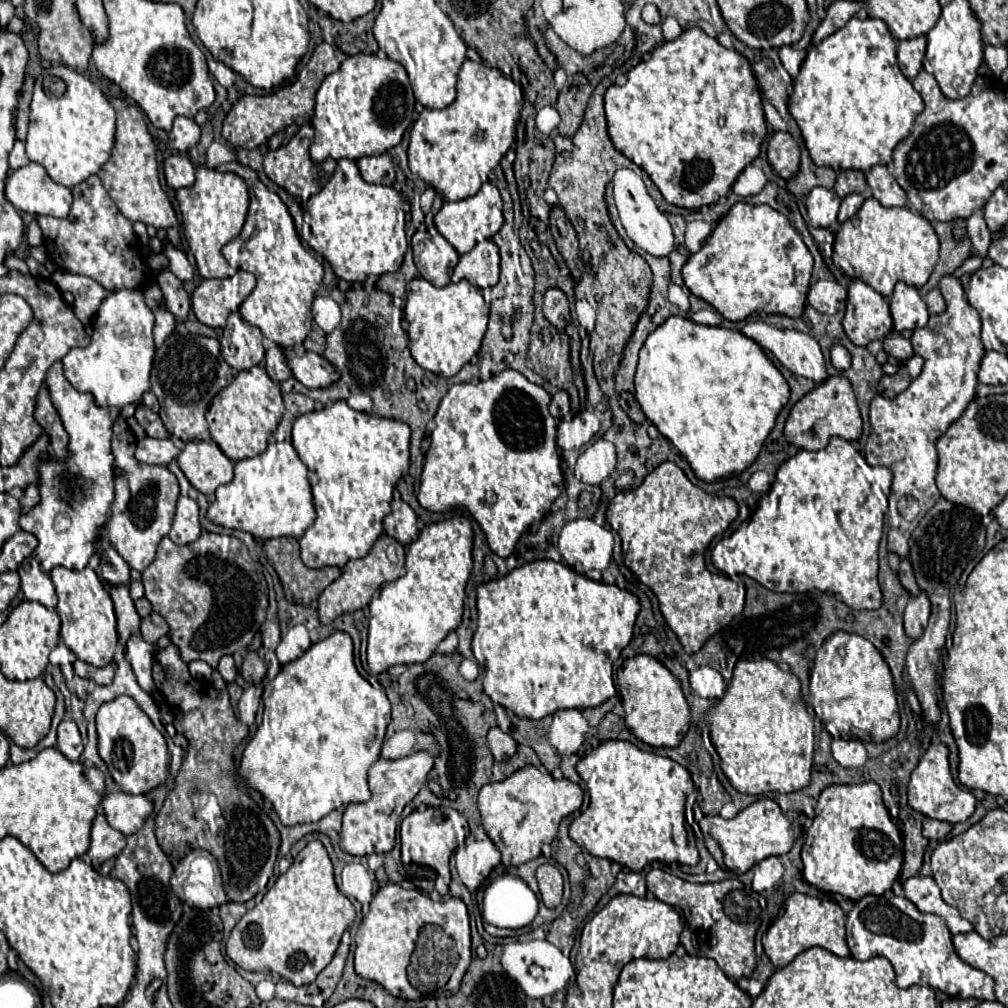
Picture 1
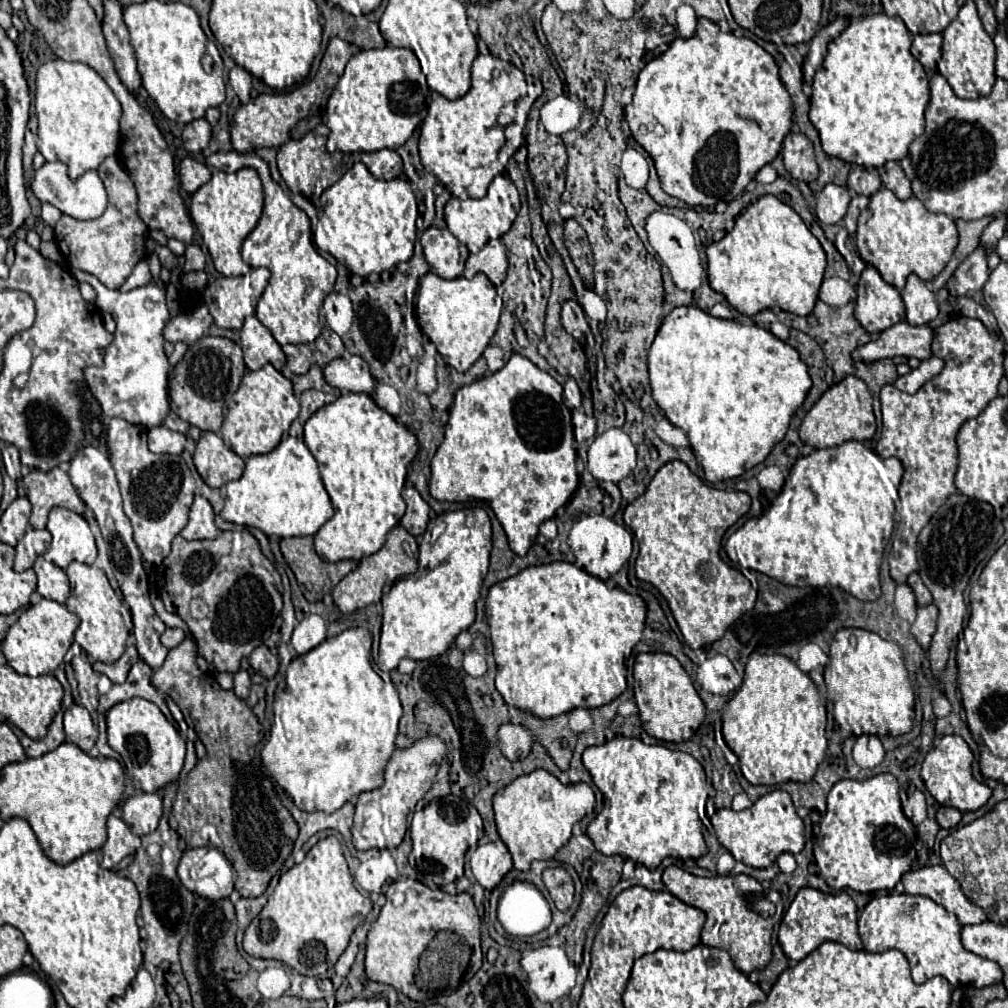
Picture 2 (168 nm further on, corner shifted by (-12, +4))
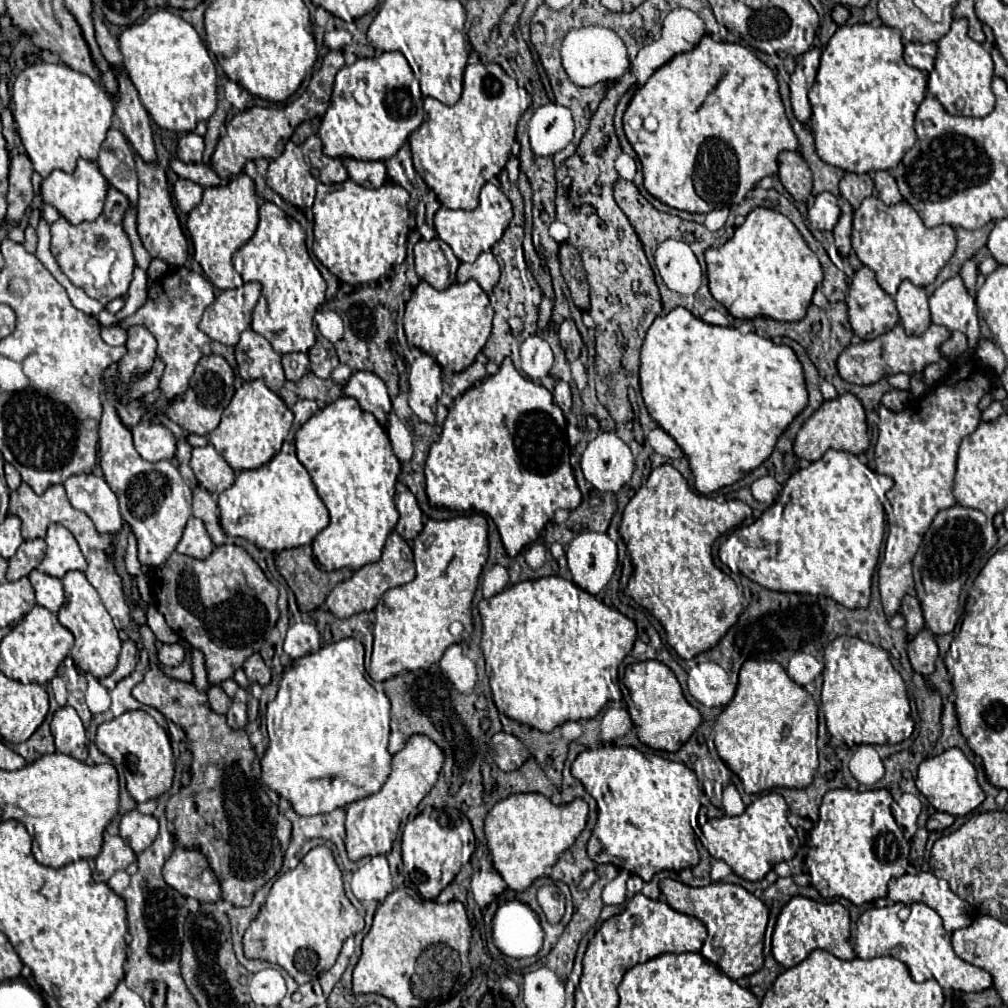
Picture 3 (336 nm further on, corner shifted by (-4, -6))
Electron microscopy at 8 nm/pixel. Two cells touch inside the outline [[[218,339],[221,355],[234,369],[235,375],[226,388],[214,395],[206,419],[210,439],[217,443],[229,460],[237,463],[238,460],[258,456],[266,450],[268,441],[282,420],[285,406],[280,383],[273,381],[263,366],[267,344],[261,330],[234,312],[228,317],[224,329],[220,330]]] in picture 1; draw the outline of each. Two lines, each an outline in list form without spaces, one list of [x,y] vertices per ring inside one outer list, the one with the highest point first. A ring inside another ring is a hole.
[[[238,312],[230,314],[218,339],[221,355],[235,373],[265,363],[267,344],[263,333],[245,322]]]
[[[263,365],[253,366],[249,370],[235,373],[233,381],[214,395],[207,409],[206,419],[210,439],[215,441],[223,454],[234,463],[237,463],[238,460],[244,460],[244,458],[252,458],[262,454],[266,450],[274,430],[278,428],[279,421],[282,420],[285,411],[282,395],[280,383],[276,383],[269,377]]]

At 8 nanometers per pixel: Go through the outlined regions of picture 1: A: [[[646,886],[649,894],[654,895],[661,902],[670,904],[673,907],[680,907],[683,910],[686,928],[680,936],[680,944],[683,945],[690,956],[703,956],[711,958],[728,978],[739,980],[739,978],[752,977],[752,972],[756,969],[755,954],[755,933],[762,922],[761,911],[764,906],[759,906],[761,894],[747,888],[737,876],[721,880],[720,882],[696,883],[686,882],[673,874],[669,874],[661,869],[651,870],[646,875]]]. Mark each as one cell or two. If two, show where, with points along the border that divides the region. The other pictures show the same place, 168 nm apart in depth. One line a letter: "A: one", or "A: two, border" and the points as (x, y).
A: one

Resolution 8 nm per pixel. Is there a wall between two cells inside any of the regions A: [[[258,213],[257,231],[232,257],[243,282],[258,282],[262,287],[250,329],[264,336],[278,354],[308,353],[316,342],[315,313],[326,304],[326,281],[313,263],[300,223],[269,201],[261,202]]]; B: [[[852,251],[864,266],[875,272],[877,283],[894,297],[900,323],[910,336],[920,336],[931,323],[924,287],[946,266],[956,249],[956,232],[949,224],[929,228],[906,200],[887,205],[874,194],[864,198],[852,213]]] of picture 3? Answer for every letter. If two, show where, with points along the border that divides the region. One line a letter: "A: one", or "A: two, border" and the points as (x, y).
A: one
B: two, border (923, 287), (905, 279), (898, 286), (894, 297)

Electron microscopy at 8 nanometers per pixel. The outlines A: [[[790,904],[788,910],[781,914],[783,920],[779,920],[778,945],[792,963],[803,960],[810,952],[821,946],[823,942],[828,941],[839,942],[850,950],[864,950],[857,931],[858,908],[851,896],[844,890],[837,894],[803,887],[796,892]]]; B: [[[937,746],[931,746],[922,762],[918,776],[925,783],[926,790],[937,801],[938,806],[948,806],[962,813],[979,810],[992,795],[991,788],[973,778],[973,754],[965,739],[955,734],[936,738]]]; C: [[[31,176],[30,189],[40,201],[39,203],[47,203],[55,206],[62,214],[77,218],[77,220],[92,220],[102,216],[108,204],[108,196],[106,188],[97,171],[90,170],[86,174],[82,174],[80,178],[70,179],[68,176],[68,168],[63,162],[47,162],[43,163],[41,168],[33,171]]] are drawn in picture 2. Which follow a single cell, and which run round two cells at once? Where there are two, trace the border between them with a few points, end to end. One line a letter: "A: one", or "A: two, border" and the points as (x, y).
A: one
B: one
C: one

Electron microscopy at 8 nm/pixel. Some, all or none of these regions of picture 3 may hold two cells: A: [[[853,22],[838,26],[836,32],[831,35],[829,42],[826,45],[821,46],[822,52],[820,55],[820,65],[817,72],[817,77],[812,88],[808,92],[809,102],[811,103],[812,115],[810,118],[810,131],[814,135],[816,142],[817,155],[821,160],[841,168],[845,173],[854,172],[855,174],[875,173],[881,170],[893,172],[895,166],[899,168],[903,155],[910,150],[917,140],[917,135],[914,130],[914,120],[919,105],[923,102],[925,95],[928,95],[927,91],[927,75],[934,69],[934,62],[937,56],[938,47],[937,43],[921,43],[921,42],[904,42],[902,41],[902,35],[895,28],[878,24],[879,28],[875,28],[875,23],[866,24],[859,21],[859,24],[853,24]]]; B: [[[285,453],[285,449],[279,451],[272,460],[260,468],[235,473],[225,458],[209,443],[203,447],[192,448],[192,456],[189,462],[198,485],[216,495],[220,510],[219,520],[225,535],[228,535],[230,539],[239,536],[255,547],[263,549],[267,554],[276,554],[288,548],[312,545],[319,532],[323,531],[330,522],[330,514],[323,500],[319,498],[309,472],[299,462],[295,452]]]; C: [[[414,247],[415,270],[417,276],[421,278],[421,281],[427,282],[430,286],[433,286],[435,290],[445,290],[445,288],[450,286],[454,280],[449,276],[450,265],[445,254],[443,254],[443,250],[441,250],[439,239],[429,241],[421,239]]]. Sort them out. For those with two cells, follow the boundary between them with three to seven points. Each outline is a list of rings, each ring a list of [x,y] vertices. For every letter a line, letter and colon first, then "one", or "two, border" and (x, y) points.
A: two, border (905, 42), (903, 44), (904, 61), (908, 65), (920, 69), (926, 75)
B: two, border (236, 473), (233, 483), (216, 495)
C: one

